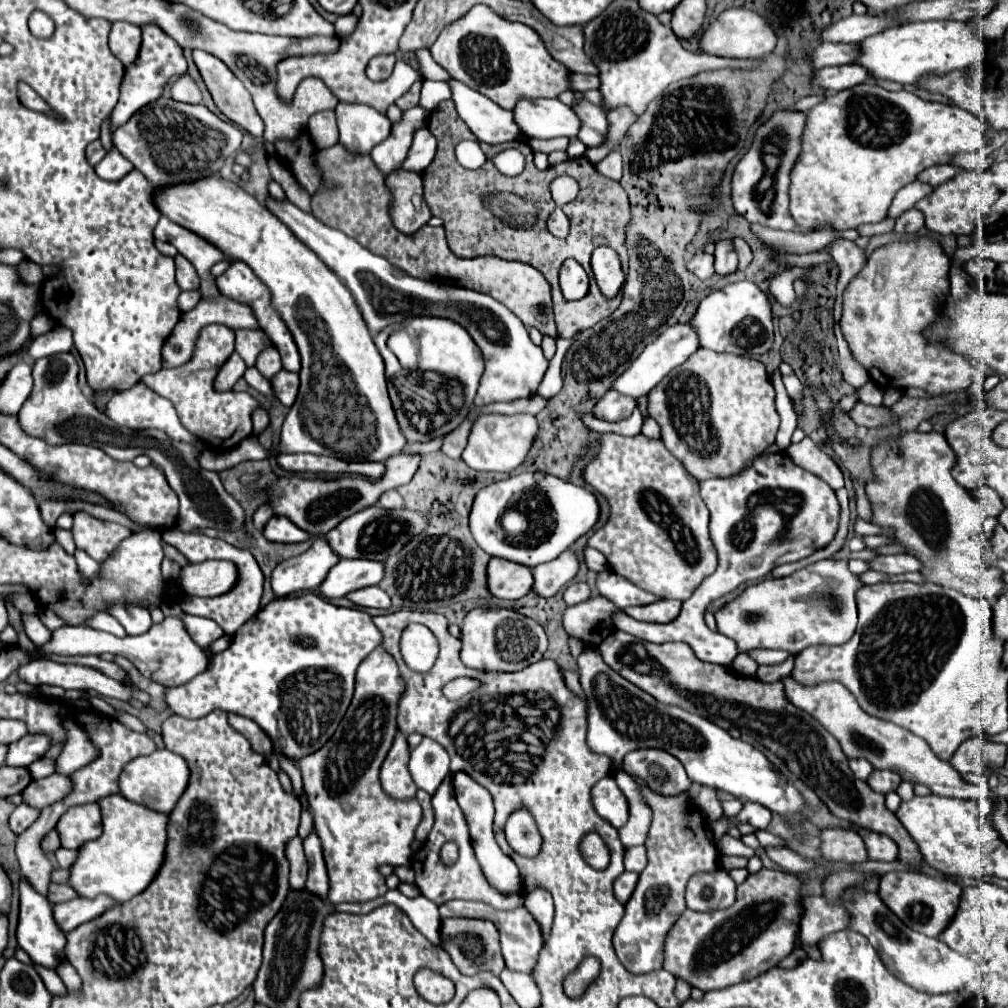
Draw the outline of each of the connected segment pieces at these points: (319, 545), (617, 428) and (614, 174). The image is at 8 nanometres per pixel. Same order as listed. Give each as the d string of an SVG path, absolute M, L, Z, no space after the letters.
M318 538L310 550L280 562L272 572L272 590L276 596L288 596L300 590L316 590L328 570L338 562L324 538Z
M636 406L630 418L620 420L620 422L614 422L614 424L606 424L606 430L616 432L616 434L634 436L634 434L638 434L638 432L640 432L640 428L642 428L642 420L644 420L644 418L642 418L642 412L640 412L640 408Z
M618 150L610 152L604 160L600 160L600 162L596 164L596 170L598 170L602 176L606 176L606 178L620 180L620 176L622 176L622 158L620 158L620 152L618 152Z

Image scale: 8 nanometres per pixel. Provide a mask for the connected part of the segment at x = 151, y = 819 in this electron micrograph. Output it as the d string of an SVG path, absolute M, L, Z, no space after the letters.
M112 794L98 800L102 810L102 836L86 842L70 866L68 884L82 898L96 898L106 894L118 902L130 900L132 896L146 890L148 882L156 876L166 846L166 824L168 816L146 806L128 802L120 794Z

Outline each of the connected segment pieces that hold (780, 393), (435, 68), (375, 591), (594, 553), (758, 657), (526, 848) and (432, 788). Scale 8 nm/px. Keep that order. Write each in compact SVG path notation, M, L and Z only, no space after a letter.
M776 368L770 376L770 382L776 390L776 410L780 414L780 430L778 430L778 436L776 436L776 444L780 446L780 450L786 450L792 442L792 432L796 430L798 426L798 416L794 412L794 404L792 404L792 398L788 396L786 388L784 388L784 382L782 382L782 372Z
M428 49L417 50L415 55L424 79L445 82L451 79L450 75L434 61Z
M378 586L354 590L348 594L348 600L362 608L382 608L382 610L390 608L390 596L384 590L380 590Z
M590 546L584 548L584 562L586 562L586 566L592 568L594 572L602 572L602 570L606 568L606 560L604 560L604 556L602 556L598 550L590 548Z
M750 650L748 652L752 660L756 660L756 664L780 664L784 662L790 652L784 652L784 650Z
M518 808L510 814L506 822L506 840L514 852L526 858L532 858L532 848L542 848L536 820L526 808Z
M424 738L410 754L408 770L414 778L414 784L428 794L434 794L440 782L450 772L450 756L448 752L434 740Z

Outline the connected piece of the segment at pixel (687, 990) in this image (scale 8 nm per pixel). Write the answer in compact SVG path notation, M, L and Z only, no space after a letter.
M680 978L676 979L677 982L675 987L675 995L677 996L680 1004L683 1004L686 1000L690 998L692 987Z

